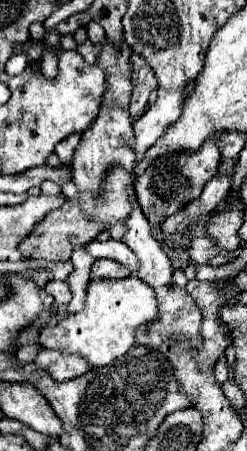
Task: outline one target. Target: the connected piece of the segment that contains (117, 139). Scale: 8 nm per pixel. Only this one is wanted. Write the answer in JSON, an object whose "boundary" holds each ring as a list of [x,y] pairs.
{"boundary":[[[105,41],[105,45],[99,51],[97,65],[105,71],[105,93],[101,97],[99,115],[97,119],[81,133],[81,143],[75,151],[72,159],[73,183],[79,191],[97,191],[105,171],[111,165],[121,165],[123,169],[135,167],[135,153],[131,151],[133,141],[133,121],[127,113],[127,105],[131,99],[131,55],[133,51],[123,41],[121,45],[113,45],[111,41]]]}

